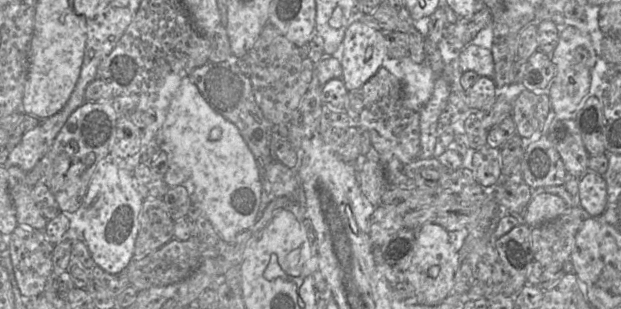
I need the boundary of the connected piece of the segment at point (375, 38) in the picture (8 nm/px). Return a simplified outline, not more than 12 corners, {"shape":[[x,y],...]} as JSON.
{"shape":[[357,20],[343,46],[342,80],[352,91],[382,67],[382,31]]}

